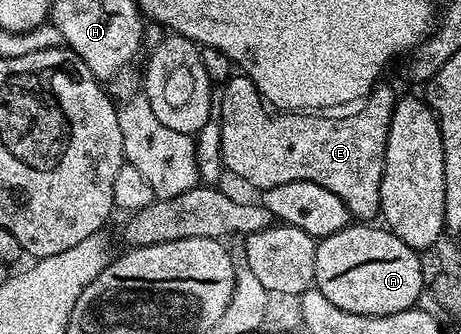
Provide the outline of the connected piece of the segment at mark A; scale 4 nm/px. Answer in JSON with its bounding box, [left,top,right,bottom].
[315,225,426,315]

